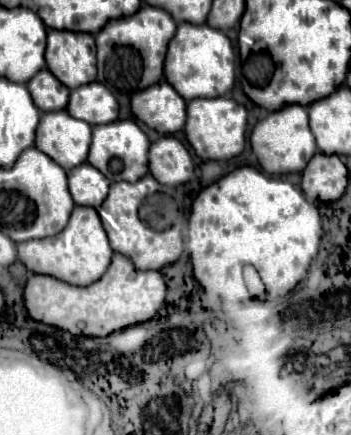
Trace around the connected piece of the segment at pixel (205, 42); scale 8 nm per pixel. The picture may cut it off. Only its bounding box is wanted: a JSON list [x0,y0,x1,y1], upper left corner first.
[165,22,235,100]

